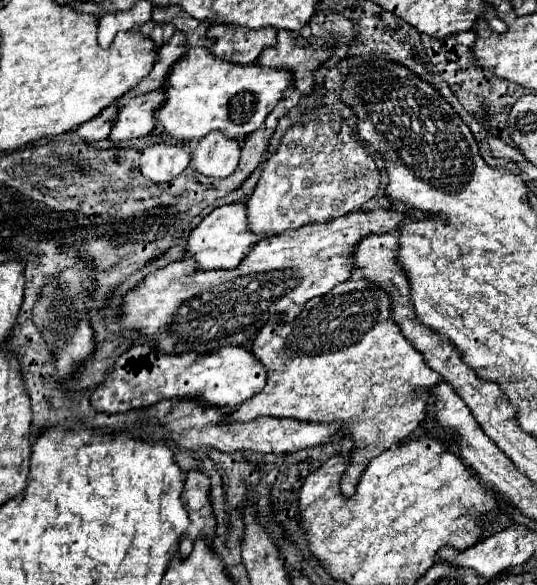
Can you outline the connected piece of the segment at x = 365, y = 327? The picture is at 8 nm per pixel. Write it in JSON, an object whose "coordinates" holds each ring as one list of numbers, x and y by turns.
{"coordinates":[[351,279,337,285,323,297,311,299,295,321,277,325,271,317,255,335,251,353,267,369,267,385,263,391,241,403,233,413,225,415,221,425,247,423,259,417,289,417,307,423,339,423,339,435,351,441,351,455,347,471,341,477,341,493,349,499,355,493,359,473,365,465,407,437,423,419,429,387,441,381,441,375,431,371,421,353,417,353,403,337,389,317,389,295,371,281]]}

